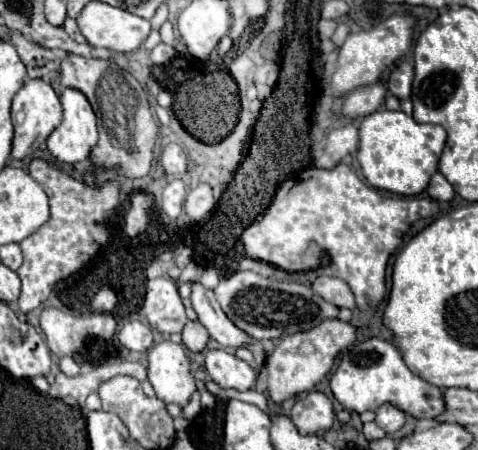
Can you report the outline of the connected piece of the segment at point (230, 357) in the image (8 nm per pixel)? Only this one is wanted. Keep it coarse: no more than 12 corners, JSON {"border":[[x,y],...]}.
{"border":[[206,352],[204,368],[220,388],[244,392],[254,368],[224,352]]}

